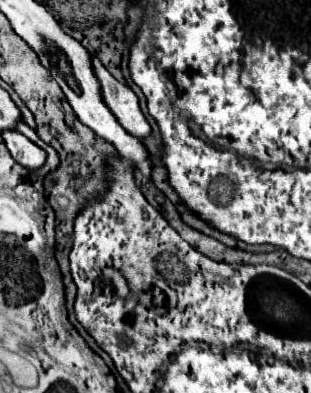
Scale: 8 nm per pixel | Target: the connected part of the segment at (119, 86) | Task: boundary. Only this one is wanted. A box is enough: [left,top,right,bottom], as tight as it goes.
[94,56,152,138]

